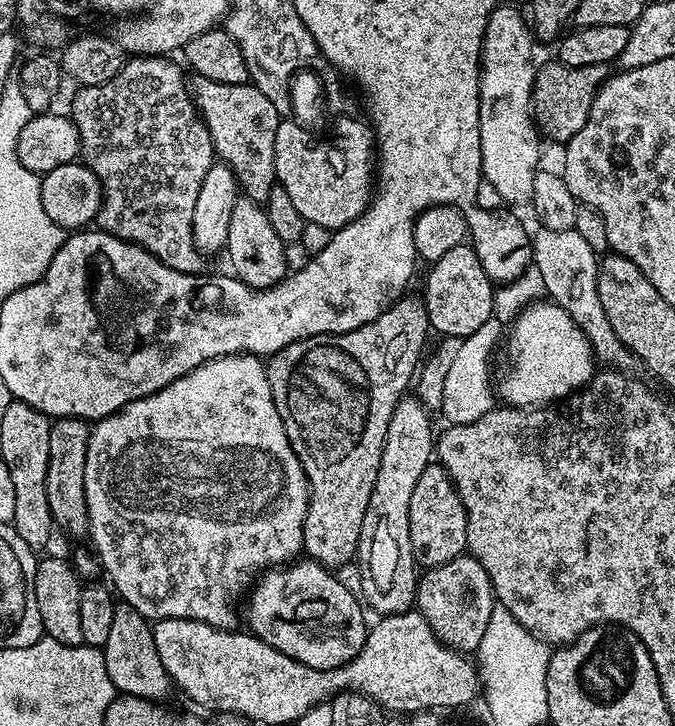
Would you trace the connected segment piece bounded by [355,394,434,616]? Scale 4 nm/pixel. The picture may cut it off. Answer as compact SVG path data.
M412 394L401 396L394 406L390 426L386 428L378 478L356 543L355 563L360 564L358 592L363 603L380 616L396 616L416 603L418 565L410 546L410 497L422 470L434 460L434 432L432 436L432 420L427 411L424 401Z

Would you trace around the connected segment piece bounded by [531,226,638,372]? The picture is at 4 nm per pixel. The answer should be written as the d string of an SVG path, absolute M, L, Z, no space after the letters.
M541 227L531 239L532 264L542 276L545 295L556 305L562 306L576 325L586 334L591 344L593 357L610 368L631 371L638 361L616 334L606 319L597 290L597 253L590 249L576 229L550 230Z

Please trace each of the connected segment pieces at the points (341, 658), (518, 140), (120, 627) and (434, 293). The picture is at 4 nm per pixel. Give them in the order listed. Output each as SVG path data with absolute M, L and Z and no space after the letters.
M307 558L267 569L246 596L247 627L252 635L318 670L350 663L362 650L370 624L364 621L365 609L357 593L336 576L339 575Z
M508 2L495 8L486 22L484 45L480 51L479 137L482 138L483 179L487 185L494 187L503 203L510 206L516 204L515 207L518 208L531 201L534 178L540 168L541 137L530 111L532 87L536 81L532 44L534 45L534 36L525 13L523 16L518 9L511 8Z
M117 603L114 623L110 626L110 634L102 651L106 674L110 674L110 682L114 682L117 693L164 702L167 701L167 696L174 692L170 674L166 674L166 666L162 666L162 658L158 658L158 650L154 650L152 624L148 623L142 614L135 612L129 604Z
M465 242L454 246L442 258L431 265L428 281L424 284L422 299L428 311L428 323L433 333L440 332L441 337L459 336L461 338L474 334L478 326L493 319L492 298L494 283L482 268L473 245Z

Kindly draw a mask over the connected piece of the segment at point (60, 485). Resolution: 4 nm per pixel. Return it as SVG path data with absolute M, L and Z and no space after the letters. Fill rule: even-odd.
M78 418L53 419L50 423L50 462L46 466L46 502L50 502L52 523L68 536L88 536L88 511L84 497L84 479L86 478L86 446L92 433L89 421Z

